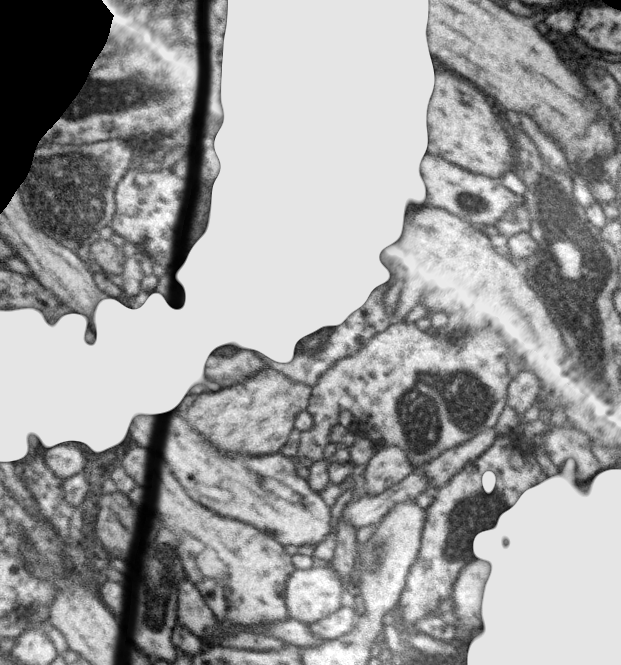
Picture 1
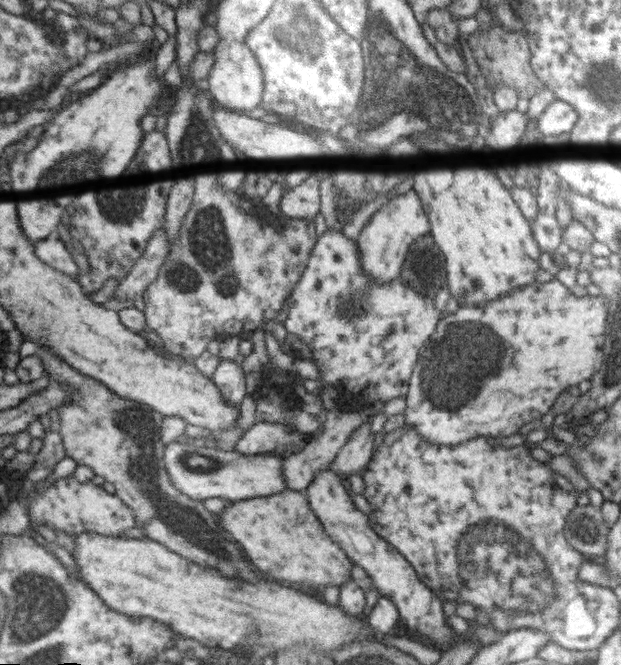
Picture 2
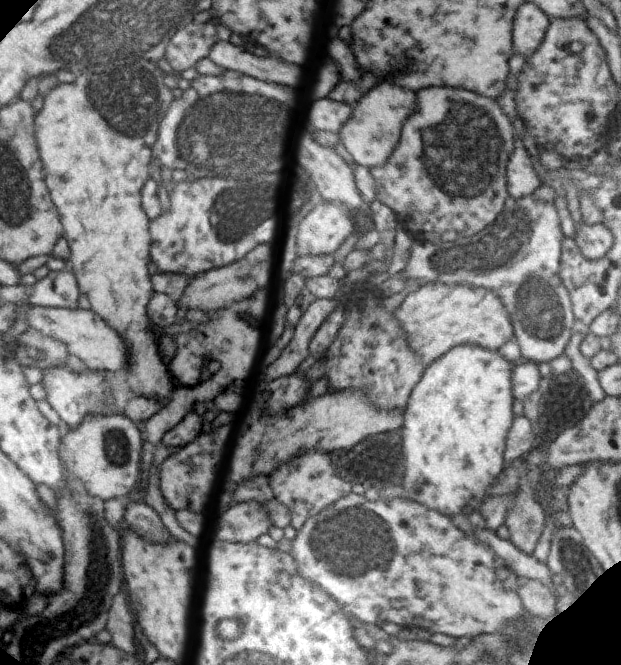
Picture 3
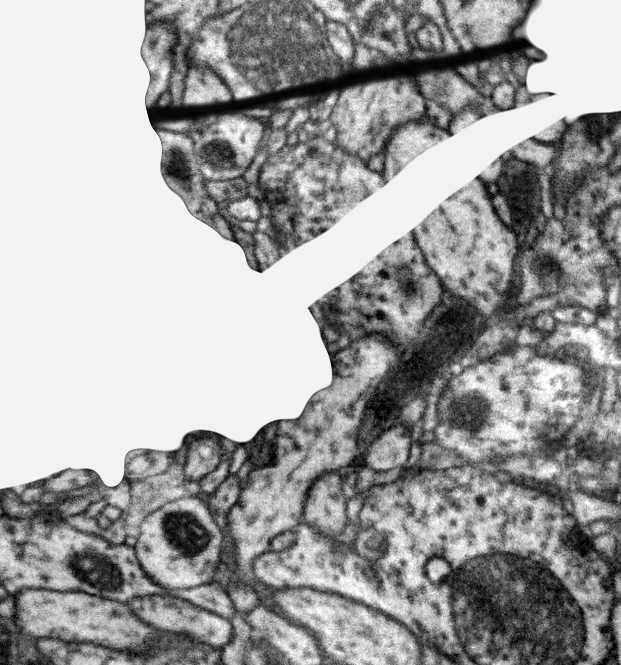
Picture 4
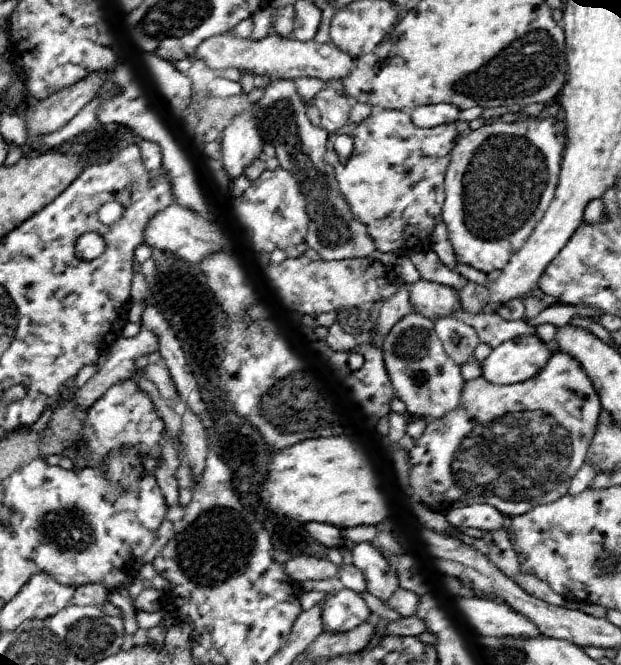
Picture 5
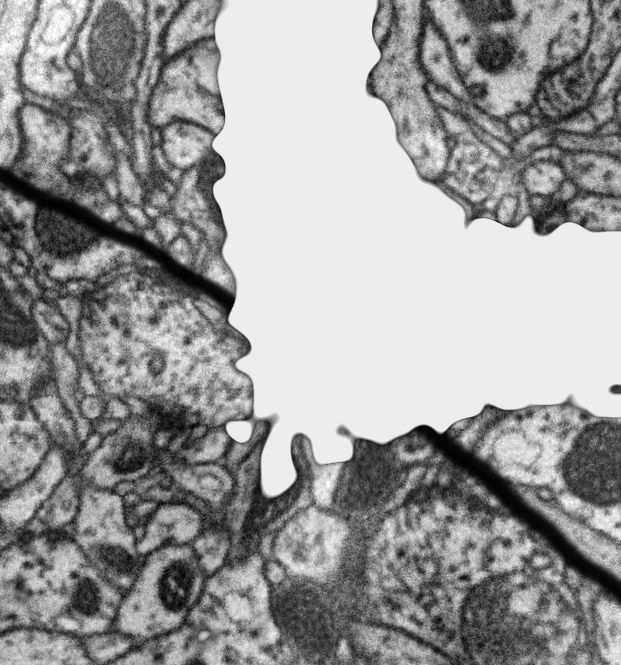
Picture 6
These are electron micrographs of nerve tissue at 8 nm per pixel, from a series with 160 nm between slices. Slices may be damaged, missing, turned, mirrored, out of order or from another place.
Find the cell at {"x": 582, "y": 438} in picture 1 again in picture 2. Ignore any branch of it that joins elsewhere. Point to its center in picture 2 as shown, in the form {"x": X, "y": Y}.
{"x": 51, "y": 251}

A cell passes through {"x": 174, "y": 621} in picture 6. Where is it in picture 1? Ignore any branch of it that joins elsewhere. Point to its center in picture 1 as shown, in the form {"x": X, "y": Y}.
{"x": 479, "y": 199}

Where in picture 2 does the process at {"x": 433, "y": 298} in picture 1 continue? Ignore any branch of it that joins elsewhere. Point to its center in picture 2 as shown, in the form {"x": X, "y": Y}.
{"x": 229, "y": 377}

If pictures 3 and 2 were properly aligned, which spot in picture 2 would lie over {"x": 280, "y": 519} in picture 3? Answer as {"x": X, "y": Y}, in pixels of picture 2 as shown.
{"x": 393, "y": 397}

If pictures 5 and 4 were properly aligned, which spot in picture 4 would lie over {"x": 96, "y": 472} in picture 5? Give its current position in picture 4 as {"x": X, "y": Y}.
{"x": 554, "y": 411}

